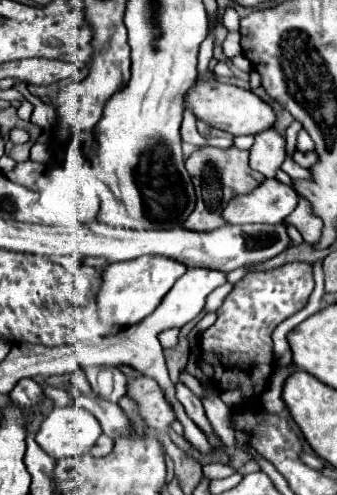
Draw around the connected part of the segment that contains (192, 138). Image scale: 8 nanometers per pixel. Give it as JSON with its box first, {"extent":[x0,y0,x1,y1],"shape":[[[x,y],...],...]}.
{"extent":[181,110,205,146],"shape":[[[191,110],[185,112],[185,118],[181,122],[181,140],[189,142],[193,146],[205,146],[205,138],[195,128],[195,118],[191,116]]]}

